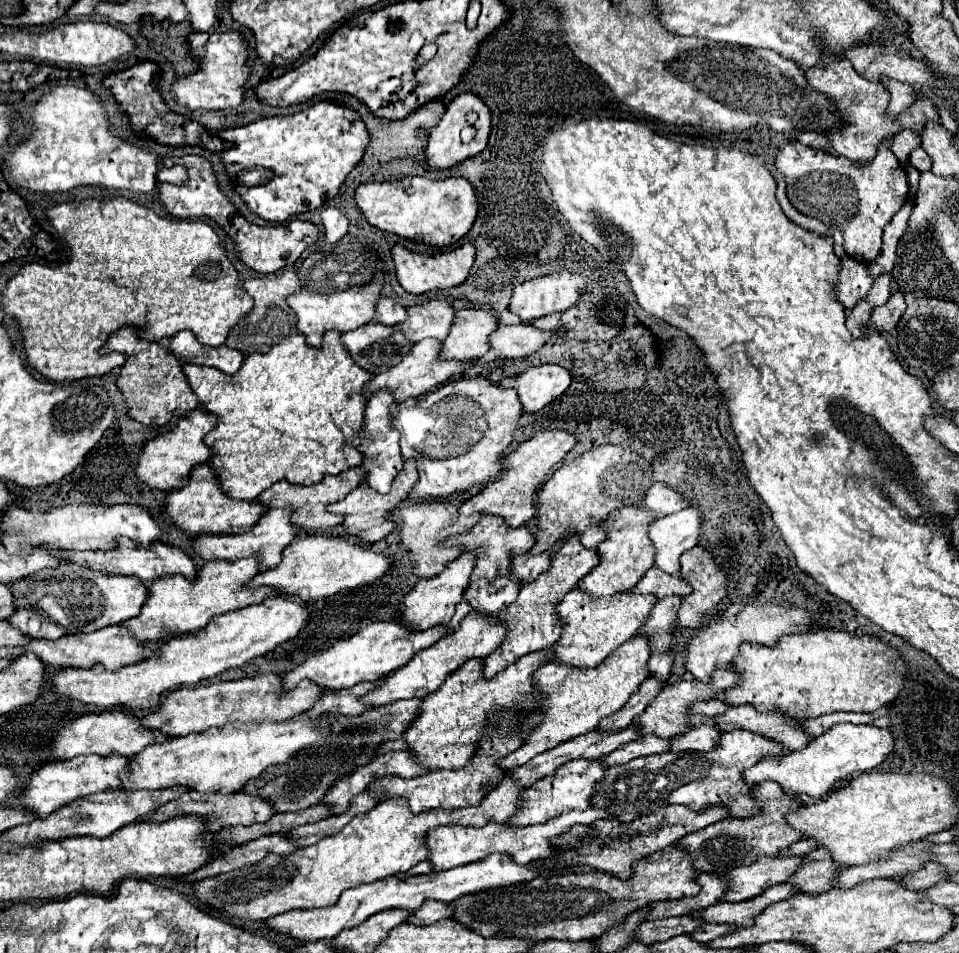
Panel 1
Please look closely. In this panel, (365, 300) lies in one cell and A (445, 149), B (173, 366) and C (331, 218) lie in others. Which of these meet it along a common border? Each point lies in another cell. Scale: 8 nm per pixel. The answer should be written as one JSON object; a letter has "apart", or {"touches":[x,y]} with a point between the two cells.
{"A":"apart","B":"apart","C":{"touches":[329,242]}}

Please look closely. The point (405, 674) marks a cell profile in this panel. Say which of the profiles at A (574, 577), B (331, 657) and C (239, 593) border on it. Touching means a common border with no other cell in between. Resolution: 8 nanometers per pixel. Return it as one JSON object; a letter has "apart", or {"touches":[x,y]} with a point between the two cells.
{"A":{"touches":[503,638]},"B":{"touches":[413,657]},"C":"apart"}

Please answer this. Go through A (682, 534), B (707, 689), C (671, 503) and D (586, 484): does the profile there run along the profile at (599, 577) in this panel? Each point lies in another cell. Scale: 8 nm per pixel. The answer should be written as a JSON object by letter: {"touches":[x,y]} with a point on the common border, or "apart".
{"A":{"touches":[651,541]},"B":"apart","C":{"touches":[648,509]},"D":{"touches":[607,516]}}

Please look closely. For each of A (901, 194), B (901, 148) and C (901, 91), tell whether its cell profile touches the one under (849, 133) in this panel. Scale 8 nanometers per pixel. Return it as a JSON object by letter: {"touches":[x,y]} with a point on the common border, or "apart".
{"A":{"touches":[853,161]},"B":{"touches":[906,128]},"C":{"touches":[888,103]}}

